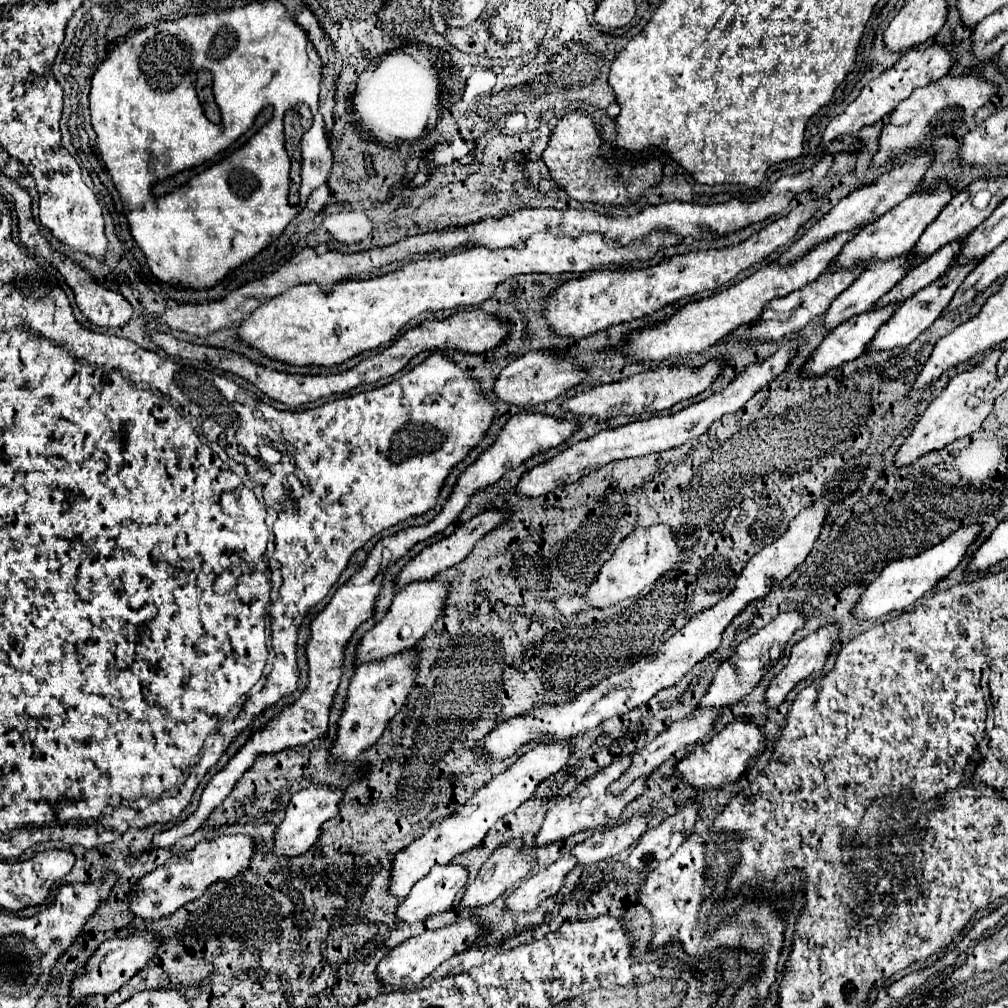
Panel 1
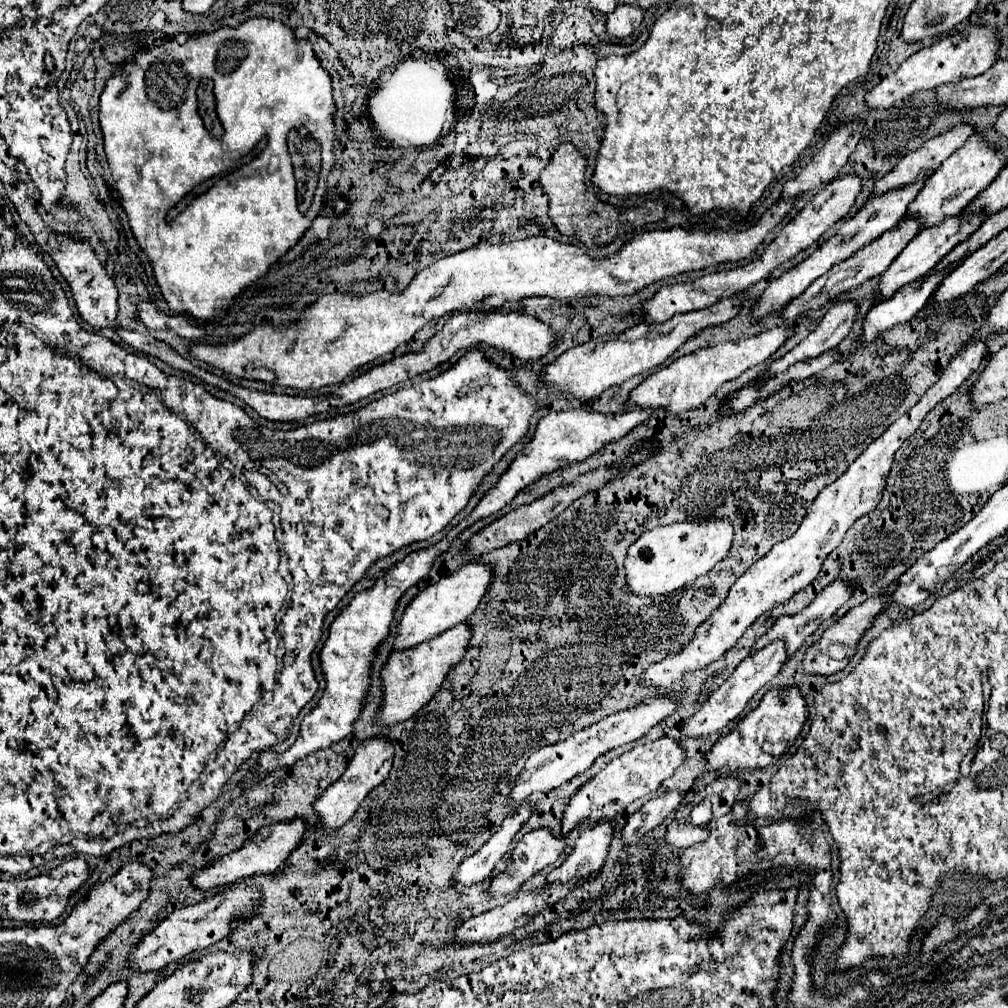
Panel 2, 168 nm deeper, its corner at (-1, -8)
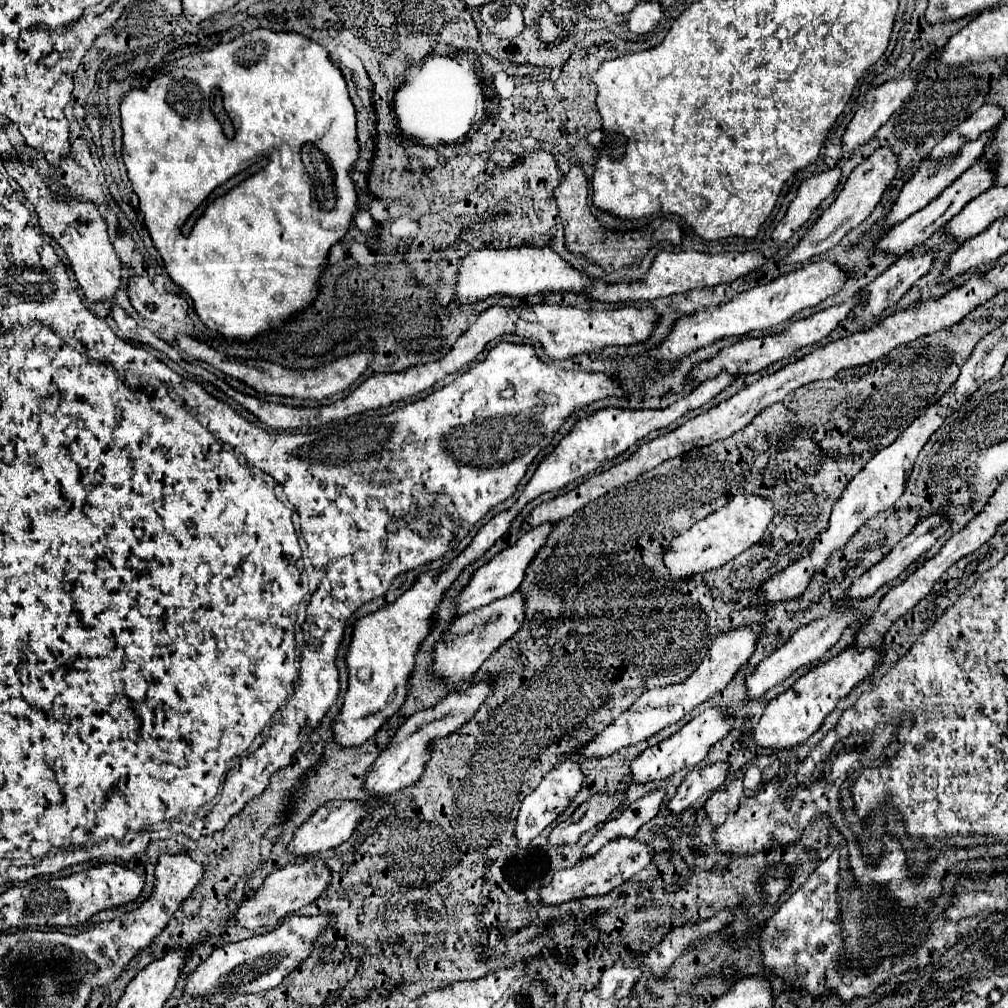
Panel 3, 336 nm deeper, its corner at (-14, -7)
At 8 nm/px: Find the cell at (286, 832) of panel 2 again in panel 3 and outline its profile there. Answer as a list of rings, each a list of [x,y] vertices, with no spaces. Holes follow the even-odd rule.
[[[328,801],[326,805],[322,805],[312,817],[308,817],[294,833],[292,841],[288,843],[288,853],[294,857],[310,857],[322,851],[328,851],[340,843],[344,843],[352,831],[356,829],[356,823],[366,815],[364,803],[352,803],[352,801]]]

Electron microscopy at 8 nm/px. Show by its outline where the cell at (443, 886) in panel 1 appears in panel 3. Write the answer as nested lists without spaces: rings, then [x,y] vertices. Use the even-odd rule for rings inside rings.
[[[566,761],[558,767],[554,767],[544,777],[540,787],[534,793],[530,793],[520,805],[520,813],[516,817],[516,827],[514,827],[514,837],[516,837],[518,847],[526,849],[526,845],[532,839],[536,839],[542,833],[542,829],[546,829],[558,817],[558,813],[562,813],[568,807],[568,803],[580,791],[580,787],[582,787],[582,771],[580,771],[580,765],[576,761]]]

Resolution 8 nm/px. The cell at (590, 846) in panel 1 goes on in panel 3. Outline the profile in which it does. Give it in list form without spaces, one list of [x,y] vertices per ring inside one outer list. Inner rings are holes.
[[[714,763],[708,767],[692,769],[676,789],[676,795],[666,803],[670,815],[682,813],[686,807],[694,805],[700,797],[720,789],[720,785],[726,779],[726,771],[728,771],[726,763]]]

